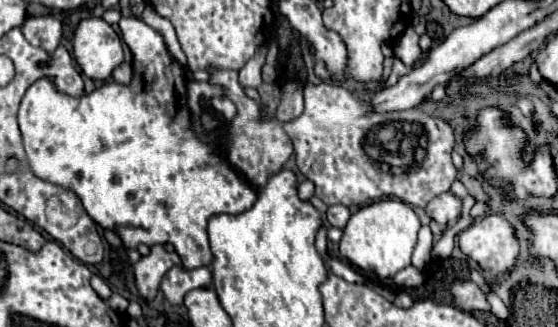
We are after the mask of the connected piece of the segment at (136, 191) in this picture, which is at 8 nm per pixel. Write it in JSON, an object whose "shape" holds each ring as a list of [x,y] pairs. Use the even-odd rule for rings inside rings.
{"shape":[[[121,17],[119,29],[133,53],[131,85],[107,81],[89,95],[71,97],[57,91],[47,77],[37,79],[25,91],[19,107],[19,127],[27,161],[39,179],[77,193],[89,217],[103,229],[113,229],[121,237],[123,247],[135,249],[141,243],[149,247],[171,243],[181,257],[183,267],[197,269],[211,265],[213,253],[207,239],[209,217],[217,213],[247,211],[255,203],[255,191],[249,185],[243,185],[239,173],[235,173],[225,159],[193,135],[189,127],[183,69],[175,61],[173,77],[173,59],[163,37],[135,17]]]}

